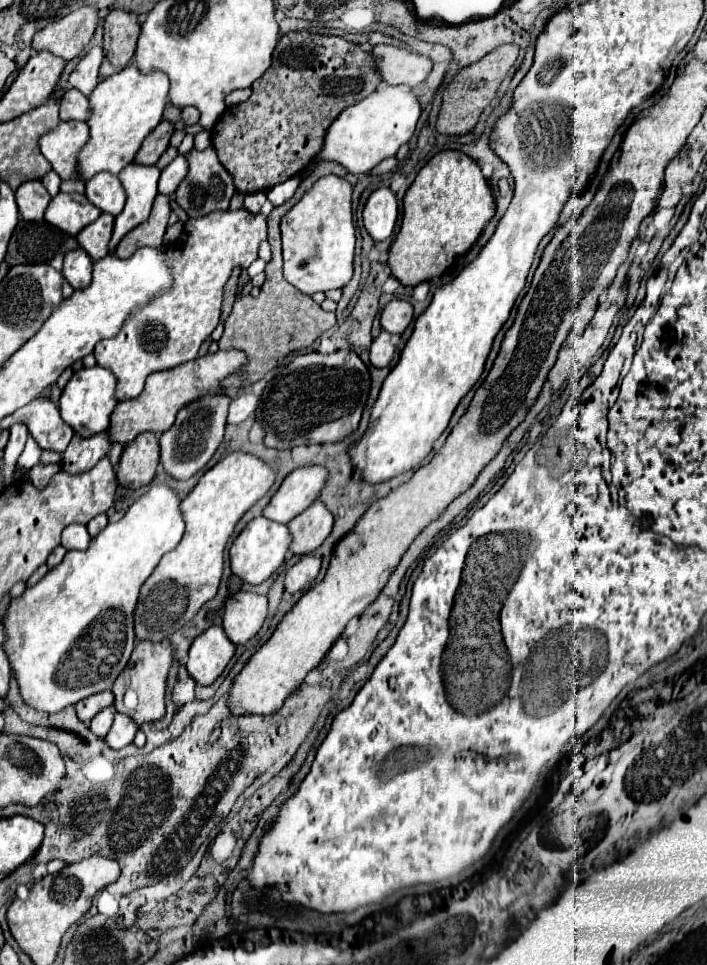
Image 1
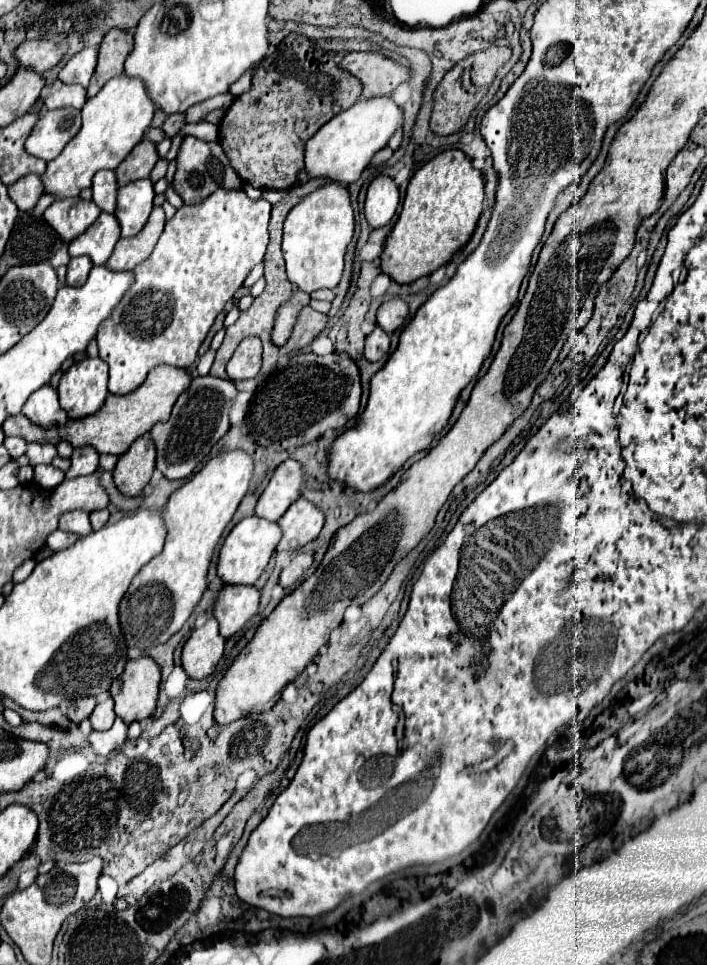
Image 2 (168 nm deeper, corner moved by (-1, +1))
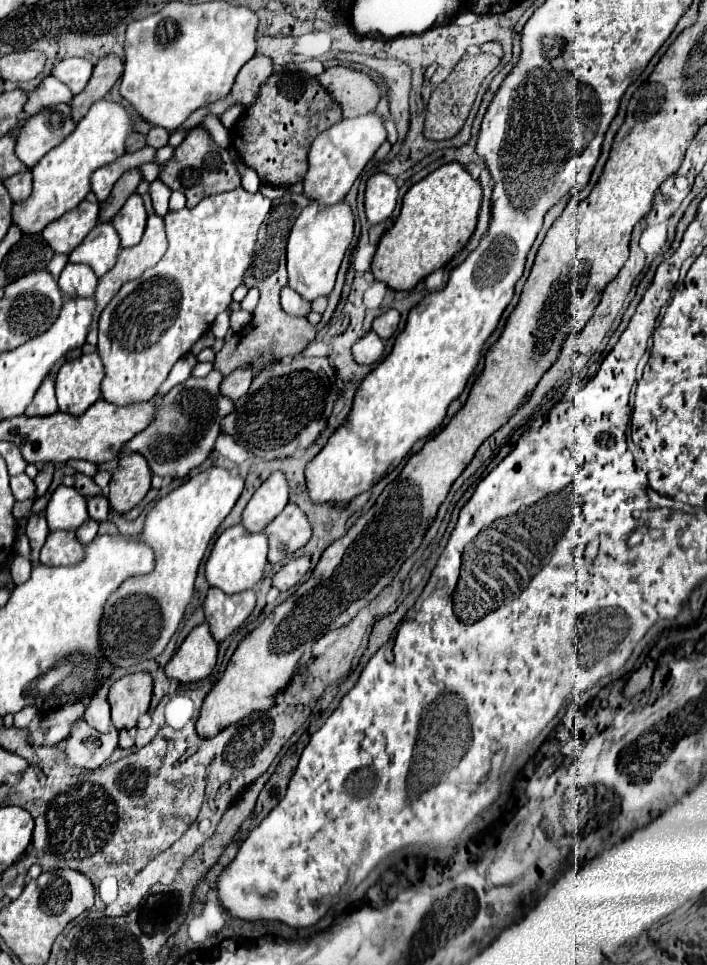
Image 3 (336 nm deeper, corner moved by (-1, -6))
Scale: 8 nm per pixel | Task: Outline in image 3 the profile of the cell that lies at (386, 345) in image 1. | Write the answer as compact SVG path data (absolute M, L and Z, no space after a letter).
M372 330L352 346L352 358L358 364L374 364L374 362L378 362L382 352L384 352L384 344L382 344L380 336L376 332L372 332Z

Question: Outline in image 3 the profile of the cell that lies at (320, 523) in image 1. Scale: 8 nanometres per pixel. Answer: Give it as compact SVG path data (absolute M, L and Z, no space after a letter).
M288 502L286 508L264 528L264 534L270 542L268 560L276 564L292 556L298 548L302 548L310 540L312 528L304 512L300 512L296 504Z

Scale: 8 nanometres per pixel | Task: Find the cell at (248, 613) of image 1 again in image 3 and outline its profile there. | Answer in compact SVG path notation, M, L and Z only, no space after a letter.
M210 588L202 608L214 640L222 642L228 634L232 634L250 616L254 604L256 604L254 590L244 590L228 596L218 588Z

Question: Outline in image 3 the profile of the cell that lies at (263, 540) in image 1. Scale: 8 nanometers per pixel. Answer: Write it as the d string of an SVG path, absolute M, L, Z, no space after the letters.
M242 524L226 528L218 536L218 540L214 542L214 548L212 548L212 552L206 560L206 582L210 586L216 586L216 588L224 590L226 594L236 594L236 592L242 592L242 590L250 590L264 576L266 554L268 554L268 538L262 532L260 534L246 532L246 528Z

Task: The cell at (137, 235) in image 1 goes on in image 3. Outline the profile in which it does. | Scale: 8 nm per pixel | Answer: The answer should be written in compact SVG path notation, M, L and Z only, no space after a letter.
M152 214L148 216L148 224L146 224L146 232L140 240L140 244L132 246L132 248L122 248L120 254L118 254L118 262L116 266L104 274L100 280L98 280L98 288L94 292L94 300L96 300L96 310L94 310L94 318L92 318L92 324L90 324L90 332L88 332L88 344L96 346L96 336L98 336L98 316L100 312L106 308L106 304L112 300L112 296L120 290L122 284L126 284L128 280L134 280L136 276L140 276L140 272L144 272L144 268L150 268L152 264L156 264L166 252L166 234L164 234L164 224L162 224L162 218Z

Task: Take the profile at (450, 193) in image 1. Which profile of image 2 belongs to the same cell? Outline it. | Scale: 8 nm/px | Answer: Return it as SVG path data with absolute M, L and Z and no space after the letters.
M458 149L436 155L410 179L402 213L386 239L380 257L380 269L396 283L414 283L416 279L434 273L470 241L482 215L482 203L484 177L468 157Z

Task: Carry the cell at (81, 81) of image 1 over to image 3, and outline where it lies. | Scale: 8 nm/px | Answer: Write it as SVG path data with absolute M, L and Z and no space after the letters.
M64 58L54 64L52 76L56 76L60 82L64 82L72 90L72 94L78 94L90 80L92 68L94 68L94 64L90 60Z

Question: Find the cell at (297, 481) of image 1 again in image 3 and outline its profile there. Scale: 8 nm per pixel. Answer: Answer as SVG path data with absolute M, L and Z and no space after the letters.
M274 472L254 492L242 512L242 524L248 532L262 532L264 526L274 520L288 504L288 484L282 472Z

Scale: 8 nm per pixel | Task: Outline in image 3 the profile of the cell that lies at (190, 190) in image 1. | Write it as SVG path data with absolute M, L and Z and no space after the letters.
M196 126L186 134L184 142L174 150L172 158L168 162L164 162L164 170L160 172L158 178L170 190L178 190L178 192L186 194L188 208L194 208L202 198L206 198L210 194L228 192L228 190L234 190L240 186L240 176L232 164L228 150L220 148L204 126Z

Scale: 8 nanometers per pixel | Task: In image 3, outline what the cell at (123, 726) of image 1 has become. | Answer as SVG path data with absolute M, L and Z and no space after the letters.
M78 720L68 738L64 738L64 756L66 764L94 770L100 768L102 762L114 752L118 746L118 730L100 734L94 728L88 728L84 720Z

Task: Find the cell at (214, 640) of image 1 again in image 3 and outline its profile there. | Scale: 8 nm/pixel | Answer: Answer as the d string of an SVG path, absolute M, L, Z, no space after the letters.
M200 624L192 628L192 632L184 638L180 648L174 652L164 672L168 678L178 682L196 682L206 678L216 666L218 644L212 638L208 624Z

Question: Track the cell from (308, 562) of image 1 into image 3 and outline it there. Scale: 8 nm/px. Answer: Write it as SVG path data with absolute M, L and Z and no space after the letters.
M298 556L292 558L288 564L284 564L274 576L272 576L272 586L278 590L290 590L296 584L302 582L306 572L310 570L310 558L308 556Z

